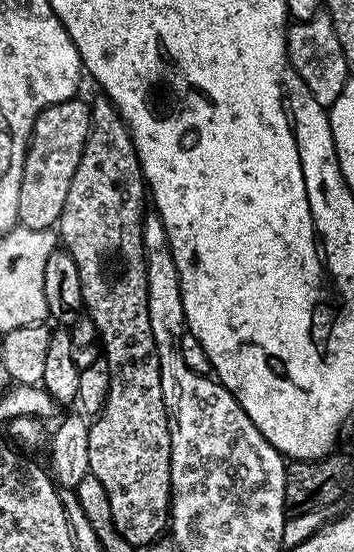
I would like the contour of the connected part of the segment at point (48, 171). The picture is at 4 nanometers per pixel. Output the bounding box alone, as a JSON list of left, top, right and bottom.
[19,99,91,231]

